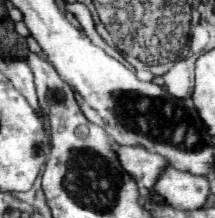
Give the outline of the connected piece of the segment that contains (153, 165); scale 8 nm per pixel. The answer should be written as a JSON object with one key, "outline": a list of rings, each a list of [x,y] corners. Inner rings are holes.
{"outline":[[[120,146],[118,148],[120,164],[124,170],[138,182],[140,190],[150,190],[162,172],[170,166],[168,160],[160,154],[152,154],[140,146]]]}

